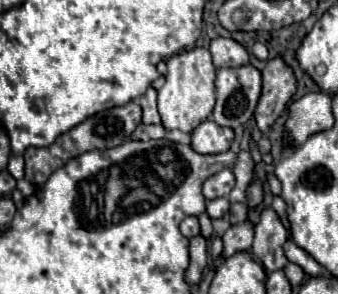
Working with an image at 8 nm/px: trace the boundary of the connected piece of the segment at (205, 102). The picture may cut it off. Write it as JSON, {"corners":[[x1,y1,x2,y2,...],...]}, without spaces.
{"corners":[[195,47,183,53,177,53,167,59,167,75,165,85,159,89,159,113,163,127,167,131,179,129,183,133,191,133,197,123,205,121,215,105,215,65,211,61,211,53,205,47]]}

